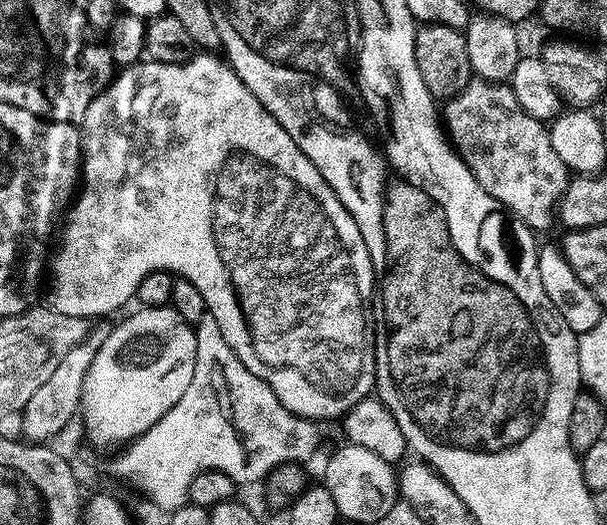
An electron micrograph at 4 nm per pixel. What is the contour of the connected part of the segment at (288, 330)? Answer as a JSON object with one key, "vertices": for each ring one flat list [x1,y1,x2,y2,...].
{"vertices":[[199,51,180,62,140,60,126,66,106,89,95,96,93,103,89,103,89,111,85,111,81,122,81,188,77,200,66,214,61,229,63,242,60,245,58,242,53,257,53,268,49,273,49,307,61,315,94,319,106,313,115,313,127,300,130,302,145,275,153,271,184,277,193,283,193,287,197,287,197,291,201,291,208,314,217,319,217,327,221,327,221,335,225,335,225,343,229,343,233,355,237,355,237,359,241,359,241,363,245,363,245,367,253,371,257,379,270,387,273,395,277,395,288,411,316,423,331,421,334,417,342,419,354,405,372,396,375,389,375,268,369,247,365,247,365,239,353,215,349,215,341,199,337,199,333,187,325,183,321,171,313,167,309,155,305,155,305,151,293,143,289,131,285,131,285,127,273,119,257,95,253,95,253,91,241,83,226,60,222,56,215,56,219,55,211,51]]}

